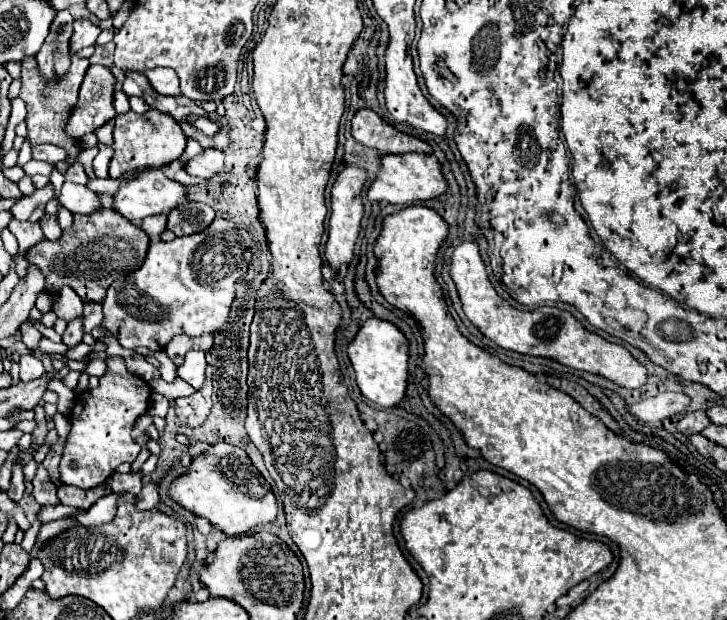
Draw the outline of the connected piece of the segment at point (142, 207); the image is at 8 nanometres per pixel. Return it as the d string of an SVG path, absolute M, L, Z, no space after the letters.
M143 170L131 180L123 182L119 190L113 194L113 210L131 222L139 222L153 214L167 214L173 206L185 202L185 186L163 176L161 170Z

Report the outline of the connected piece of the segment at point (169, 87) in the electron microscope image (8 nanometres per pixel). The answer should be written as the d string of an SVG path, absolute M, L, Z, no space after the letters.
M153 68L153 70L141 70L141 74L149 80L151 88L161 96L177 96L181 94L177 74L169 68Z

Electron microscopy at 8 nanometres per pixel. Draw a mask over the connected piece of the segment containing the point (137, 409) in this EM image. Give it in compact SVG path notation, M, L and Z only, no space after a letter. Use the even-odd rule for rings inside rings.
M107 358L107 372L95 390L79 394L71 410L71 434L61 458L61 482L89 490L101 486L121 462L133 462L141 446L133 442L131 428L135 420L149 408L149 386L139 376L127 372L123 358ZM75 462L75 468L73 468Z

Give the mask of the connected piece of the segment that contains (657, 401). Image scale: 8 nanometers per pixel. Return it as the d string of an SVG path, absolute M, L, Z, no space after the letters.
M665 392L665 394L653 396L653 398L647 398L639 404L633 404L627 410L631 412L631 416L635 420L645 424L645 422L659 422L673 414L681 414L681 412L685 412L689 402L691 400L681 392Z

